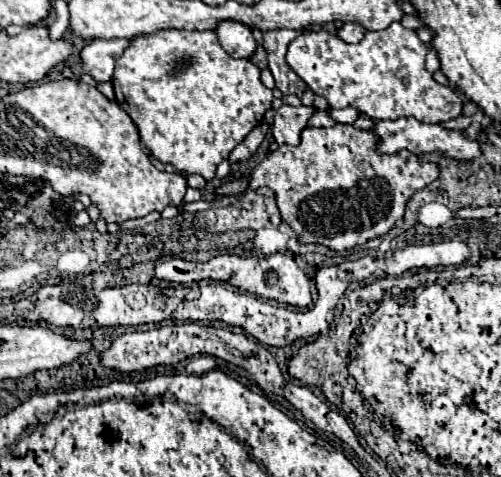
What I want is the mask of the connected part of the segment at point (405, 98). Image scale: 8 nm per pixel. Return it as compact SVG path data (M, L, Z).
M392 22L384 30L366 32L364 40L358 44L348 44L328 30L318 30L318 32L308 30L296 36L296 40L292 40L292 44L288 46L286 62L314 94L320 94L328 100L330 108L354 106L372 120L396 120L402 116L406 118L414 116L420 122L438 124L444 120L458 118L462 114L462 98L456 94L456 90L438 84L432 78L432 74L424 68L424 58L428 50L430 46L424 44L414 30L404 28L400 22Z

